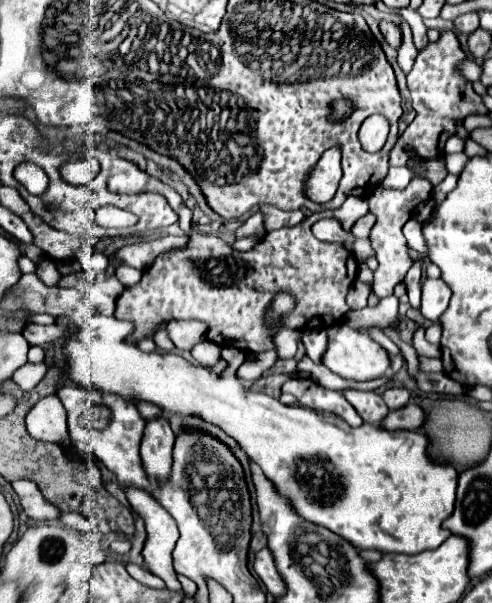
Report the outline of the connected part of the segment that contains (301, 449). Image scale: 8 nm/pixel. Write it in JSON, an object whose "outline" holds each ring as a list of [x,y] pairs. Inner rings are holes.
{"outline":[[[94,314],[92,322],[69,336],[64,346],[68,376],[88,390],[114,392],[130,402],[140,398],[166,412],[198,414],[206,422],[218,424],[240,442],[278,492],[288,496],[300,518],[328,528],[360,550],[418,554],[438,548],[450,536],[442,530],[442,522],[454,510],[458,474],[452,466],[434,464],[426,456],[428,438],[422,432],[388,432],[370,424],[352,428],[338,416],[304,406],[286,406],[266,394],[250,392],[236,376],[246,356],[236,348],[222,350],[228,368],[216,376],[178,354],[140,352],[134,344],[124,342],[130,334],[132,324]],[[314,456],[328,460],[328,472],[342,484],[340,496],[326,504],[304,492],[294,474],[300,458]]]}

